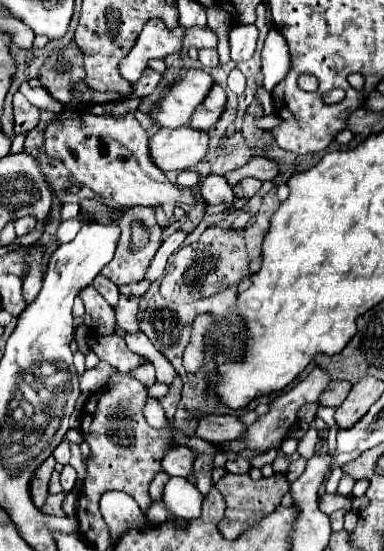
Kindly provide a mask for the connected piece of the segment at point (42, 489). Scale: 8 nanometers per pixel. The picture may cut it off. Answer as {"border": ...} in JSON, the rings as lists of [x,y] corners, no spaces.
{"border":[[[50,456],[48,460],[44,460],[38,466],[38,470],[34,472],[34,476],[30,480],[30,496],[32,496],[32,500],[36,500],[38,508],[44,504],[44,500],[48,496],[48,480],[54,470],[54,464],[56,464],[56,460],[54,460],[54,456]]]}

